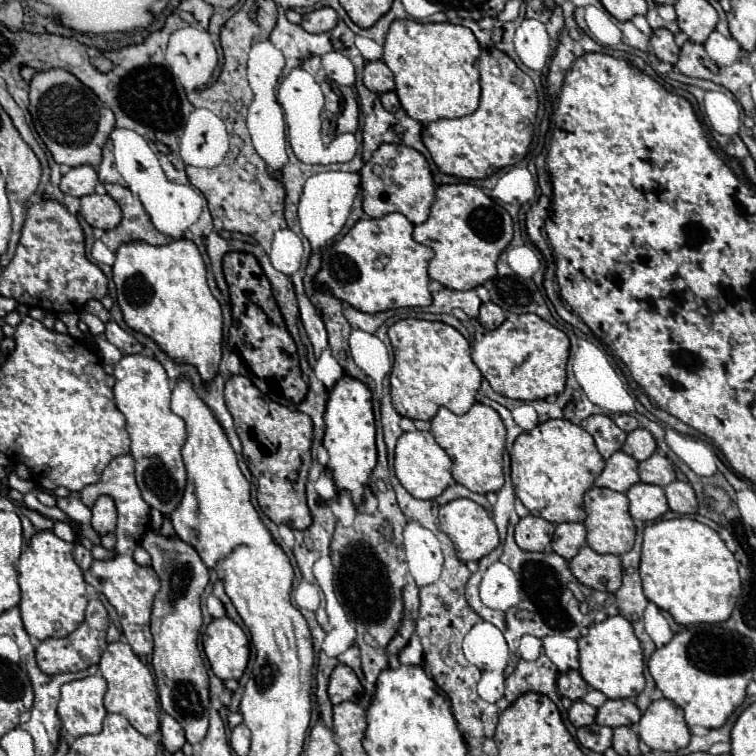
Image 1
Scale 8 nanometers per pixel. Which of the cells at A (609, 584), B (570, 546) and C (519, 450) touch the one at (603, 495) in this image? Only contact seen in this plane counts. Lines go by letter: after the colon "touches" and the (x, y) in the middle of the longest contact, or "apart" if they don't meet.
A: touches (601, 553)
B: touches (586, 533)
C: touches (583, 503)

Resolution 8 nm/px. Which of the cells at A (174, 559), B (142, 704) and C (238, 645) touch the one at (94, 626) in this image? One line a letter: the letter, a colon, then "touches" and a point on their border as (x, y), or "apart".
A: apart
B: touches (102, 653)
C: apart

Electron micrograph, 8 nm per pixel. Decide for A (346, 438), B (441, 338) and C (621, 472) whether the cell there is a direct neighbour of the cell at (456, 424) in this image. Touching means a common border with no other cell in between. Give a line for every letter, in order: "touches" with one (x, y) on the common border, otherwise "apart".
A: apart
B: touches (453, 411)
C: apart

